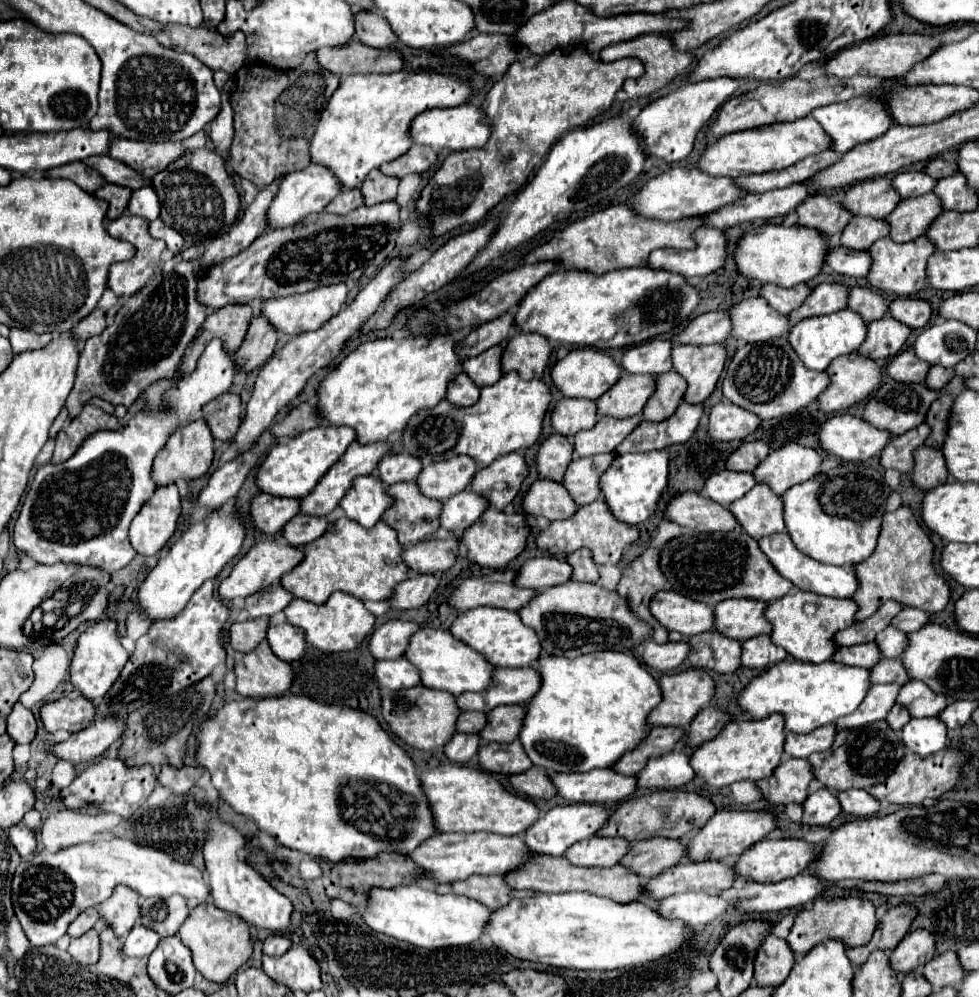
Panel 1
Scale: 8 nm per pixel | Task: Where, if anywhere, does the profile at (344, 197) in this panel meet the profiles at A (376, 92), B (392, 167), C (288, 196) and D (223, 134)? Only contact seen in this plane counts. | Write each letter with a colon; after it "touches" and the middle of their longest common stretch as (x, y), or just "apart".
A: touches (350, 189)
B: apart
C: touches (331, 200)
D: apart

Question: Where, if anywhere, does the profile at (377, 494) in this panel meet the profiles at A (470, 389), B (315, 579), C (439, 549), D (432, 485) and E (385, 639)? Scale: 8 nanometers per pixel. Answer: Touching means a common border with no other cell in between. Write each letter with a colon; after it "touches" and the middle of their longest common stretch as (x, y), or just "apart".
A: apart
B: touches (362, 525)
C: apart
D: apart
E: apart

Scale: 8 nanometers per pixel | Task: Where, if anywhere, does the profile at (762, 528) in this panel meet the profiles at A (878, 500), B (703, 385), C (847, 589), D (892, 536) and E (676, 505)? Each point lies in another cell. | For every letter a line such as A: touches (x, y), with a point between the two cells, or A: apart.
A: touches (782, 512)
B: apart
C: touches (771, 534)
D: apart
E: touches (734, 517)

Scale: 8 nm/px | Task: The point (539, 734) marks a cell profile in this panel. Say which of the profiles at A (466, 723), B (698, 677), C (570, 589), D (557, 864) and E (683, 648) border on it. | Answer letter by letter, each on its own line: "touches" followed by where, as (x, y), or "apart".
A: apart
B: touches (657, 704)
C: touches (588, 653)
D: apart
E: touches (645, 664)

